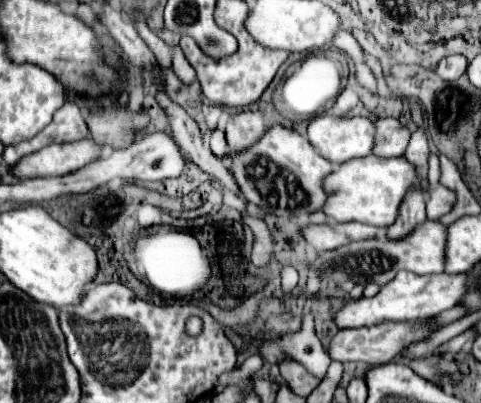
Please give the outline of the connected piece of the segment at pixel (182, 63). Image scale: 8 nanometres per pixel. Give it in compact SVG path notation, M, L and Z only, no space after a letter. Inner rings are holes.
M178 45L174 47L174 73L184 85L192 85L196 79L196 71L192 69L192 65L188 63L188 59L184 57L184 53Z

